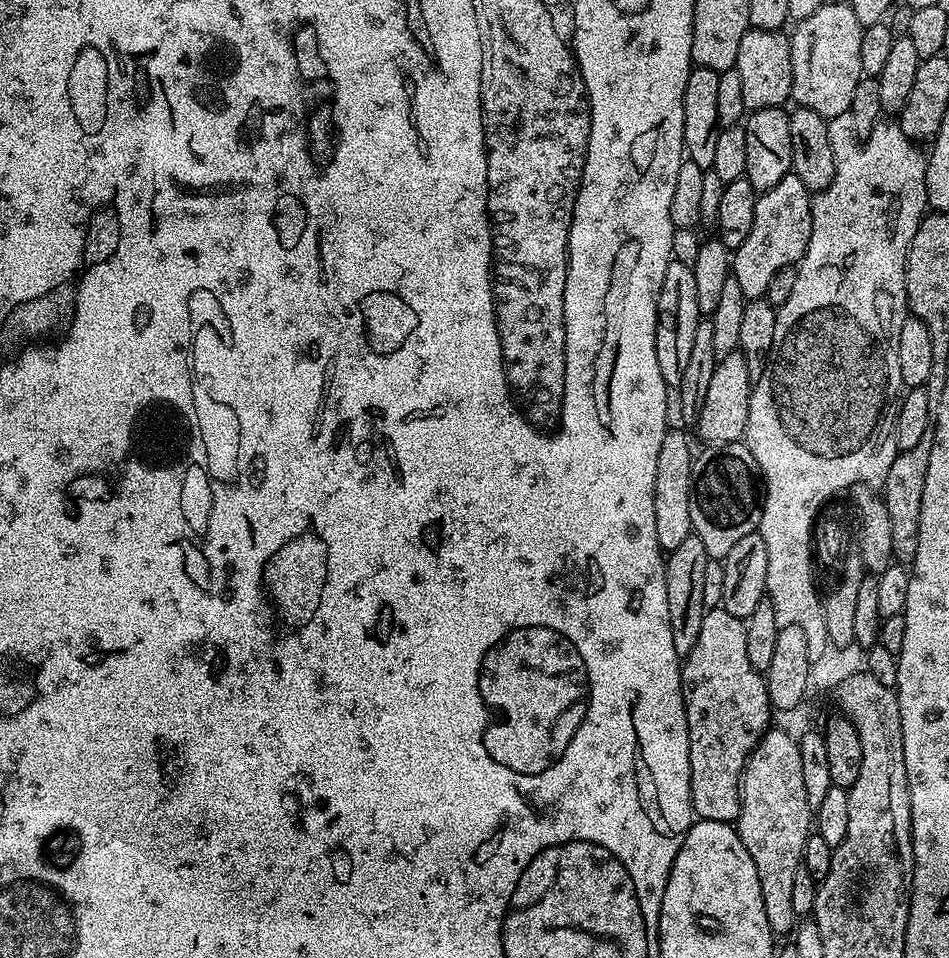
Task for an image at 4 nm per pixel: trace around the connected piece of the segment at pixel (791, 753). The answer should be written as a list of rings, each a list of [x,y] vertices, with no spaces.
[[[769,727],[744,764],[744,772],[740,776],[740,815],[736,817],[734,827],[742,846],[746,846],[746,854],[754,858],[754,870],[758,870],[758,886],[762,886],[762,907],[766,909],[766,922],[772,933],[780,934],[791,933],[798,923],[793,907],[793,879],[804,858],[804,847],[814,824],[814,810],[806,802],[799,739],[776,727]]]

